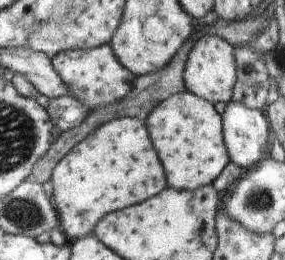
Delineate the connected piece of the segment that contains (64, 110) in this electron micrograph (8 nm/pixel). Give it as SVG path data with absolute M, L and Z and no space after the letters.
M71 95L48 99L46 112L61 133L73 129L83 120L89 119L90 115L89 107Z

